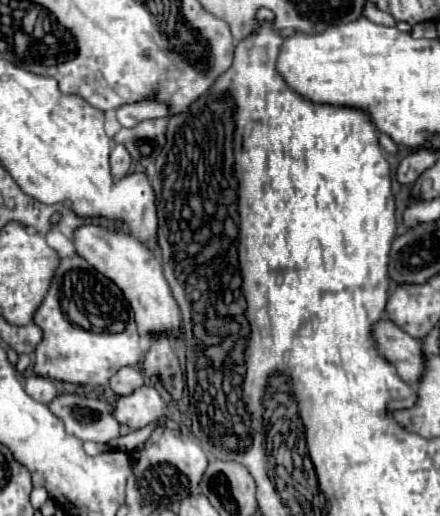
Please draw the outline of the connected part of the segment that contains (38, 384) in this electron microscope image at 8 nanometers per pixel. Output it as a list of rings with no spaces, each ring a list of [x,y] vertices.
[[[42,376],[26,378],[24,380],[24,390],[26,390],[26,394],[30,394],[30,398],[34,398],[36,402],[42,402],[42,404],[48,404],[52,398],[58,396],[50,378],[42,378]]]

